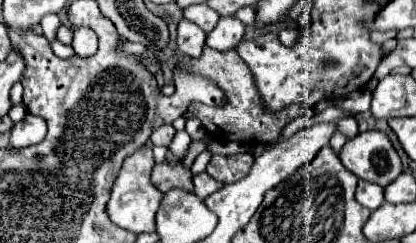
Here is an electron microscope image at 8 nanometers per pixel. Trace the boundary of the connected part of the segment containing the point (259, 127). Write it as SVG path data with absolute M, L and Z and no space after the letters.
M204 46L204 52L200 58L192 58L192 56L180 56L176 68L184 70L184 72L192 72L192 74L200 74L208 80L212 80L222 92L226 102L222 106L206 106L200 102L190 102L184 118L198 118L204 128L208 130L208 134L212 134L218 142L258 142L258 144L266 144L272 142L280 136L282 128L298 118L298 116L314 116L312 108L308 106L288 106L288 110L282 110L280 114L264 114L264 110L260 110L260 98L256 98L256 86L252 82L252 72L248 70L248 66L244 66L244 62L240 62L240 56L236 54L236 50L228 50L228 52L216 52L208 46Z

